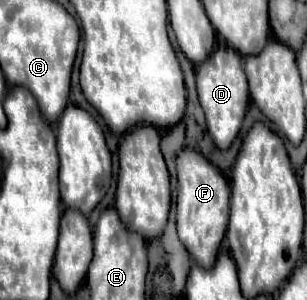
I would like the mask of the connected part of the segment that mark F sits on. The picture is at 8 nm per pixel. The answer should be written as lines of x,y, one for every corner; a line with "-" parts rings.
183,149
177,157
177,177
179,177
179,195
177,195
177,233
191,259
201,267
213,267
221,241
227,231
229,219
229,197
231,189
223,173
213,167
201,153

